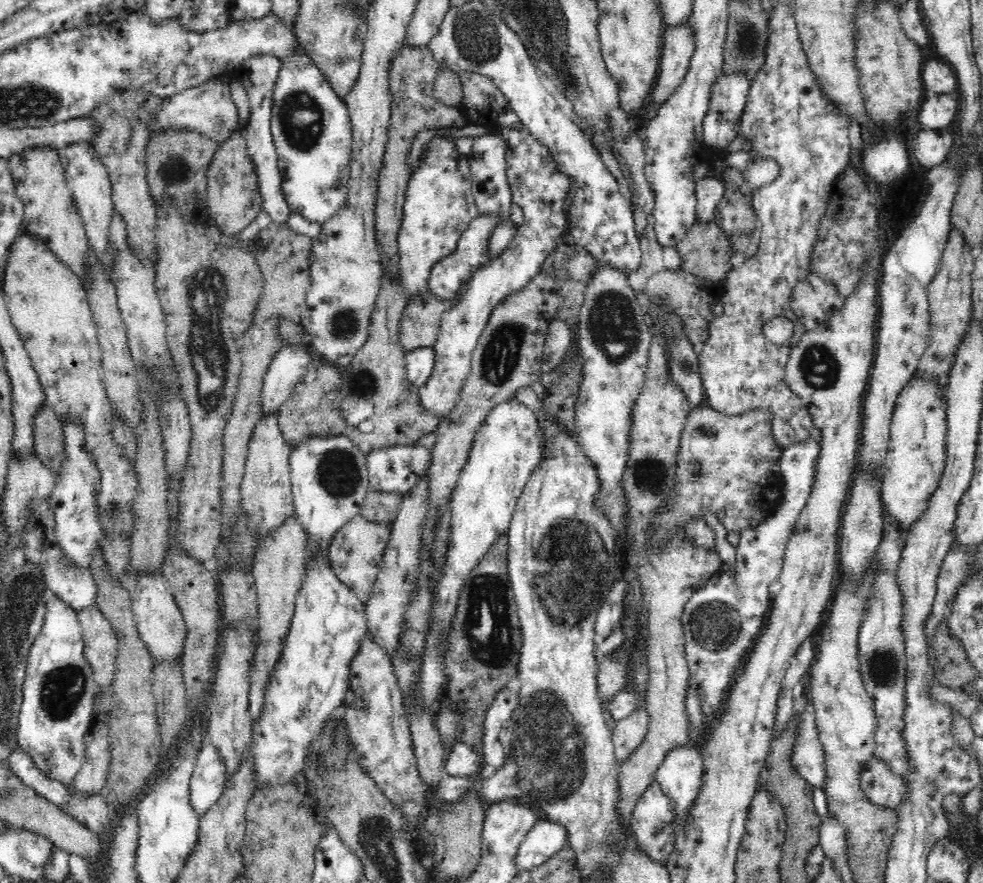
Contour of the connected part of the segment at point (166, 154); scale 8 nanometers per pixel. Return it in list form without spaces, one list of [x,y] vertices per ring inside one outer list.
[[[164,129],[152,131],[146,144],[147,181],[155,204],[176,204],[184,221],[199,224],[211,222],[207,205],[207,170],[219,143],[198,131]]]

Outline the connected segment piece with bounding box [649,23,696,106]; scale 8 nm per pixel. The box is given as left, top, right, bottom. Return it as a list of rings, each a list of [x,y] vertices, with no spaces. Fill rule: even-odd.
[[[664,25],[663,46],[659,61],[658,79],[649,97],[651,104],[660,106],[678,90],[688,73],[696,47],[692,26]]]

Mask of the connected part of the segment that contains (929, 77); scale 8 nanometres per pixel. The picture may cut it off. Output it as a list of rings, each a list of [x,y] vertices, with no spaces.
[[[930,60],[922,68],[922,83],[928,94],[952,94],[958,86],[958,79],[946,62]]]

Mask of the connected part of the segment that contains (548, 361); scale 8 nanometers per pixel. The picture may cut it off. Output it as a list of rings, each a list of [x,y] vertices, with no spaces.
[[[554,318],[548,328],[546,342],[544,342],[544,362],[540,368],[543,374],[550,372],[562,363],[571,340],[572,331],[567,323],[560,318]]]

